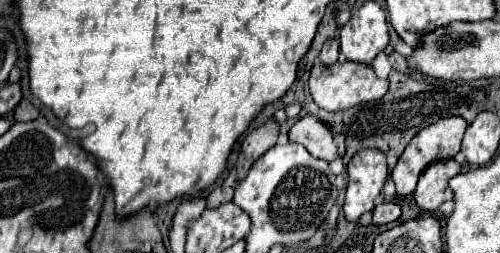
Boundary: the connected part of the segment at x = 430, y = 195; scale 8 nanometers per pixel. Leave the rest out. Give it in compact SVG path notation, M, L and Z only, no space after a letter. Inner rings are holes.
M447 158L447 160L429 164L425 168L425 172L421 172L417 188L413 192L417 206L425 212L433 212L439 208L441 202L453 200L453 190L449 188L447 182L449 182L449 178L457 176L459 170L461 170L461 166L455 158Z

